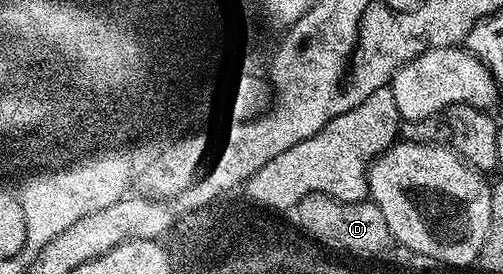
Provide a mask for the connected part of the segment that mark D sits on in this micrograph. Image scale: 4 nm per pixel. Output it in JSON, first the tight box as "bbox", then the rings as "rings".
{"bbox":[295,194,394,258],"rings":[[[308,194],[295,206],[295,214],[296,222],[301,226],[299,229],[313,242],[329,251],[341,250],[344,254],[361,254],[368,258],[371,254],[382,253],[394,242],[386,224],[386,216],[382,216],[376,203],[371,200],[339,202],[328,194]]]}

